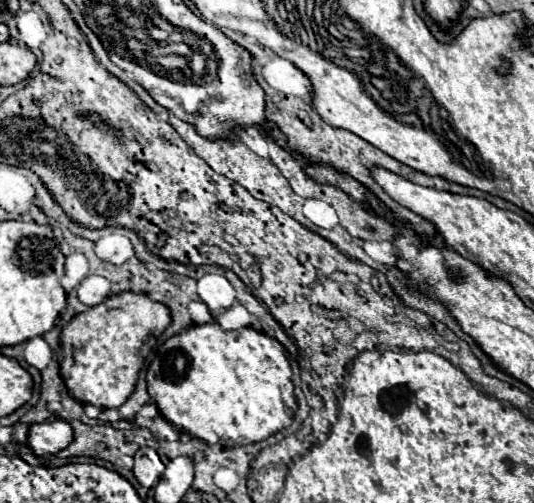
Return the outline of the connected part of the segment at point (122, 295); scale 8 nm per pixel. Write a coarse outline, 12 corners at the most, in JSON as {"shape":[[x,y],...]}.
{"shape":[[119,292],[61,334],[69,392],[119,408],[165,304]]}

